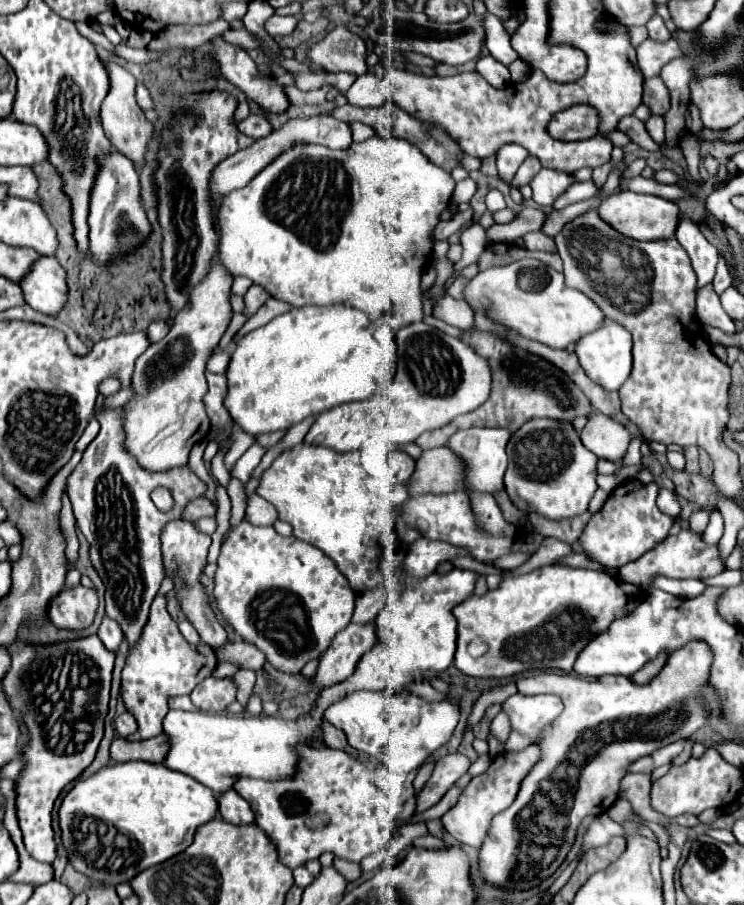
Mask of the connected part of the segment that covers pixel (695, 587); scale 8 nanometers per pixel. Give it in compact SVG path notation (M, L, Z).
M658 578L654 584L654 588L660 588L664 592L670 592L678 598L696 598L700 596L706 586L700 580L670 580L670 578Z

